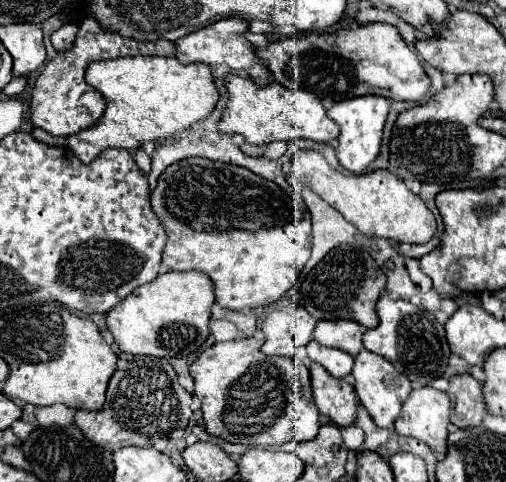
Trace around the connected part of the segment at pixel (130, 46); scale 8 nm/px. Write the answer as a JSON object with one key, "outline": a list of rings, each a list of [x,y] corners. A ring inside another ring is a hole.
{"outline":[[[97,18],[81,20],[73,48],[69,52],[57,54],[47,64],[49,76],[39,76],[33,86],[31,122],[37,128],[43,128],[45,132],[49,132],[53,136],[63,136],[63,138],[77,134],[83,128],[95,126],[101,120],[107,104],[105,104],[105,98],[97,90],[93,90],[93,86],[89,86],[85,82],[87,66],[97,60],[113,60],[119,56],[133,56],[135,52],[157,54],[157,44],[155,42],[137,44],[131,38],[123,38],[119,32],[111,32],[111,30],[103,28]],[[143,48],[147,48],[147,50],[143,50]]]}

